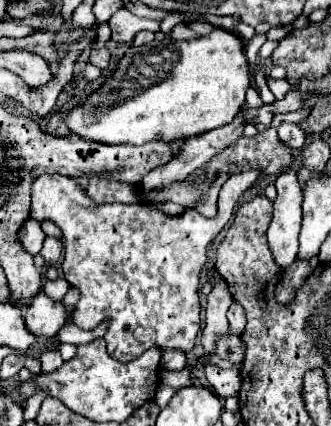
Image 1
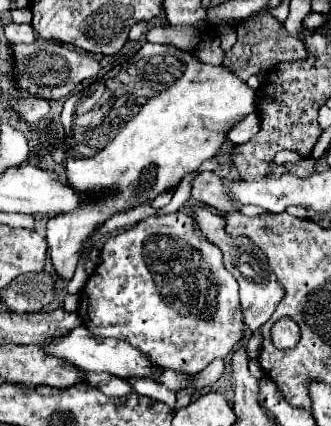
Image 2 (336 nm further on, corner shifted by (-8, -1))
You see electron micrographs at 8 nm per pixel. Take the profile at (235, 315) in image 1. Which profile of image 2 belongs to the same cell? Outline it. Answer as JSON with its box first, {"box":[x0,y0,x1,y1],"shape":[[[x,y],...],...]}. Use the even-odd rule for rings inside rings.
{"box":[192,206,284,332],"shape":[[[194,206],[192,218],[202,228],[204,238],[208,238],[210,244],[216,244],[220,248],[220,252],[224,256],[224,266],[232,272],[232,276],[236,278],[236,282],[240,286],[240,304],[242,304],[244,324],[252,332],[256,332],[262,324],[266,324],[266,320],[276,310],[276,304],[280,304],[280,300],[284,298],[284,290],[280,288],[280,282],[276,280],[276,276],[272,276],[272,272],[268,268],[268,258],[246,236],[228,236],[224,218],[220,214],[210,212],[206,206]]]}

